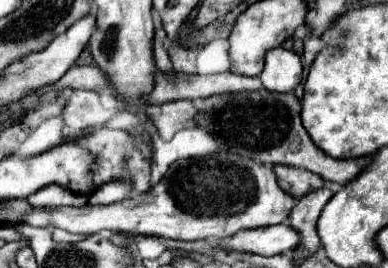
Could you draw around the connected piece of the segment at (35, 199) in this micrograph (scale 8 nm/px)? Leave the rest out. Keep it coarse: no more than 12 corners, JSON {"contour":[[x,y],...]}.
{"contour":[[58,184],[40,188],[26,200],[36,208],[78,208],[86,196]]}

